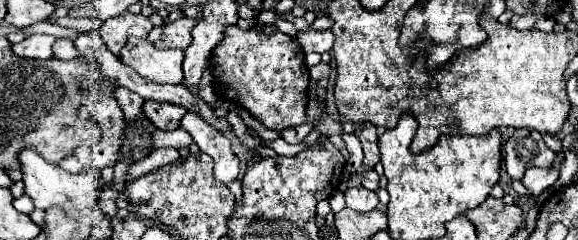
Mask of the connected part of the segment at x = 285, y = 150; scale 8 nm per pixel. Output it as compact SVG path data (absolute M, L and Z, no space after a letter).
M277 138L277 140L273 140L273 142L267 142L267 146L271 146L279 156L297 154L297 152L309 148L309 144L297 144L297 146L293 146L293 144L289 144L289 142L283 142L283 138Z

